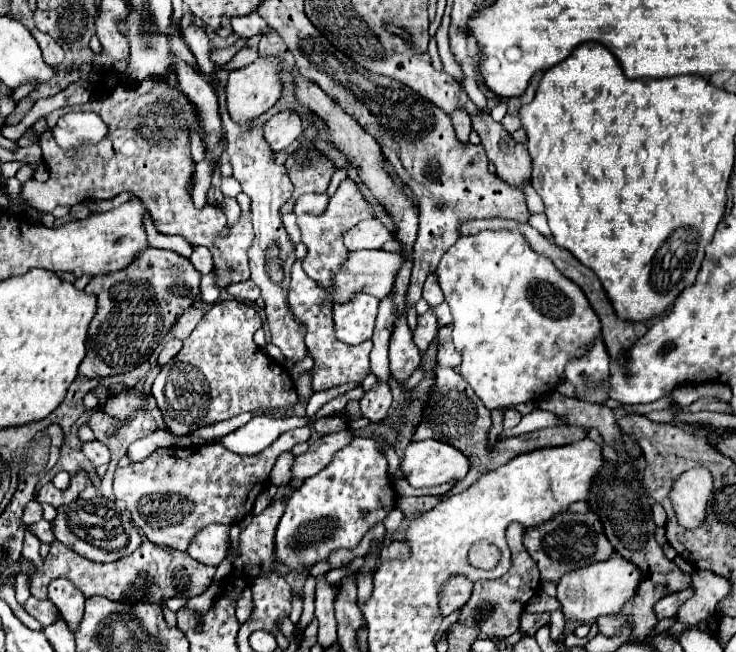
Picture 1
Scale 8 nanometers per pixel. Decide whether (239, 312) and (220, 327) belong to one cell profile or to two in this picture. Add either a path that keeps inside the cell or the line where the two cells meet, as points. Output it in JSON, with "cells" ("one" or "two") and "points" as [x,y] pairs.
{"cells":"one","points":[[229,319]]}

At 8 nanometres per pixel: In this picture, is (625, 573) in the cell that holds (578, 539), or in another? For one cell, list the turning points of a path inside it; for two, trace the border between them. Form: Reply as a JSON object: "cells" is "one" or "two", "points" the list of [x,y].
{"cells":"two","points":[[557,585],[558,579],[561,579],[562,575],[568,574],[571,570],[578,570],[595,562],[609,560],[616,553]]}

